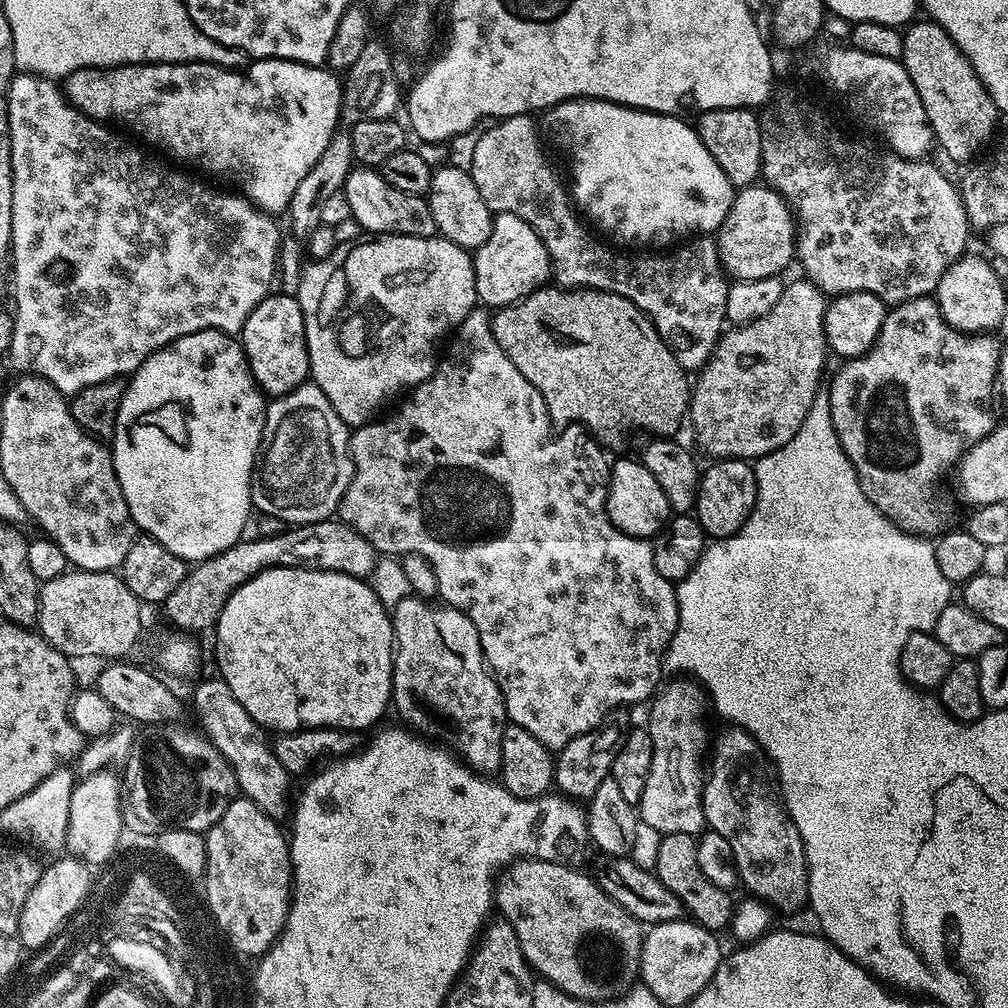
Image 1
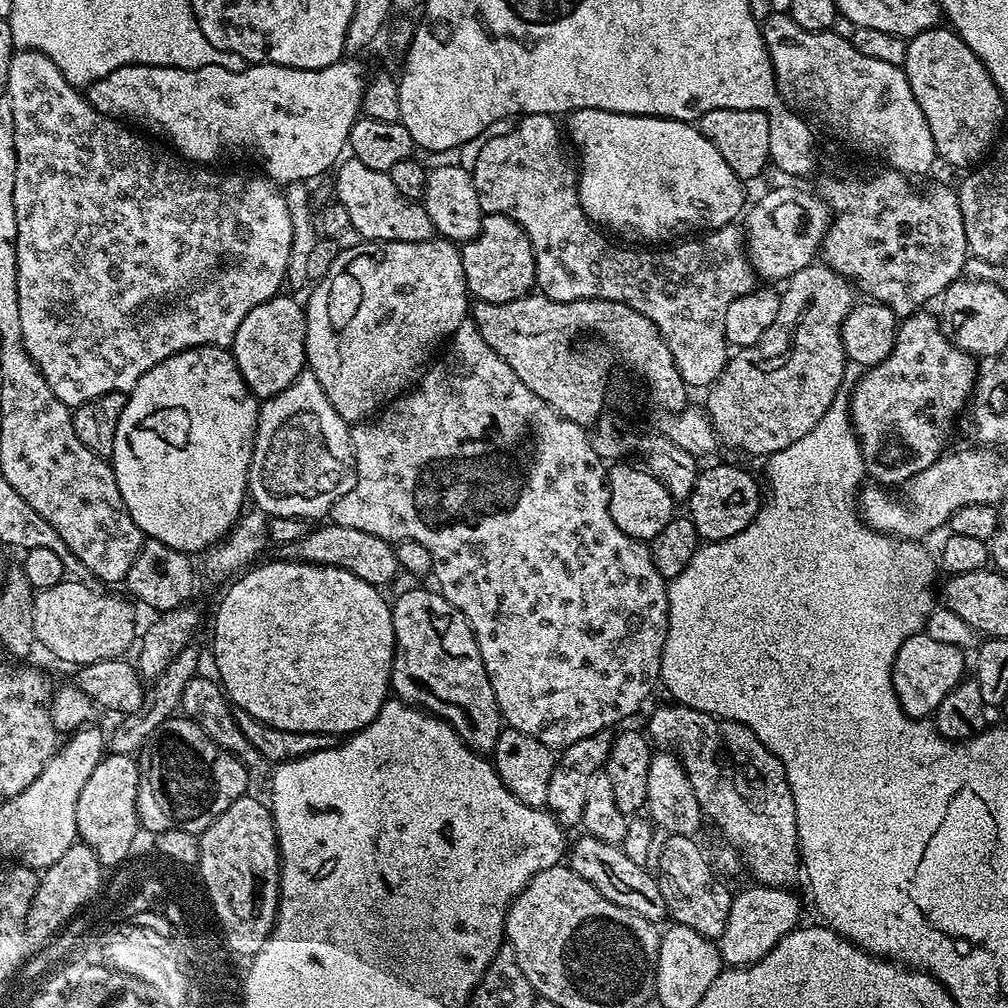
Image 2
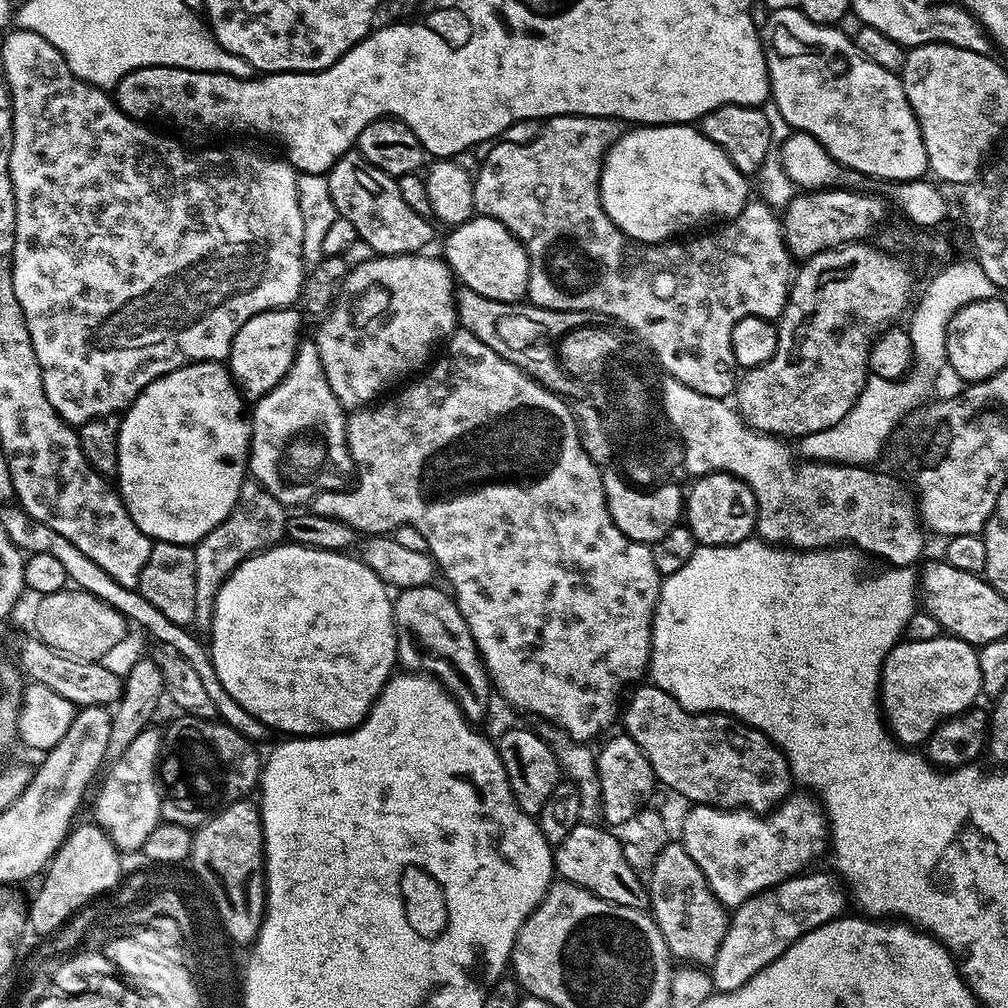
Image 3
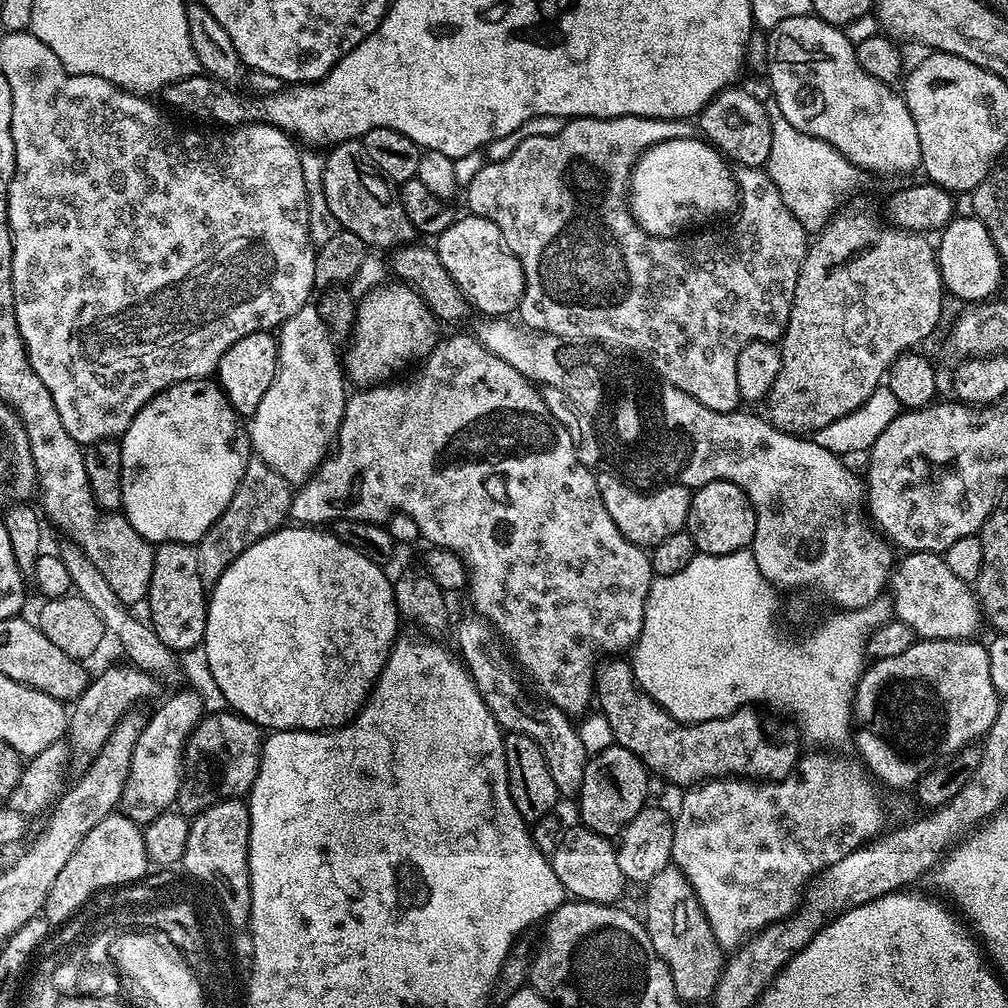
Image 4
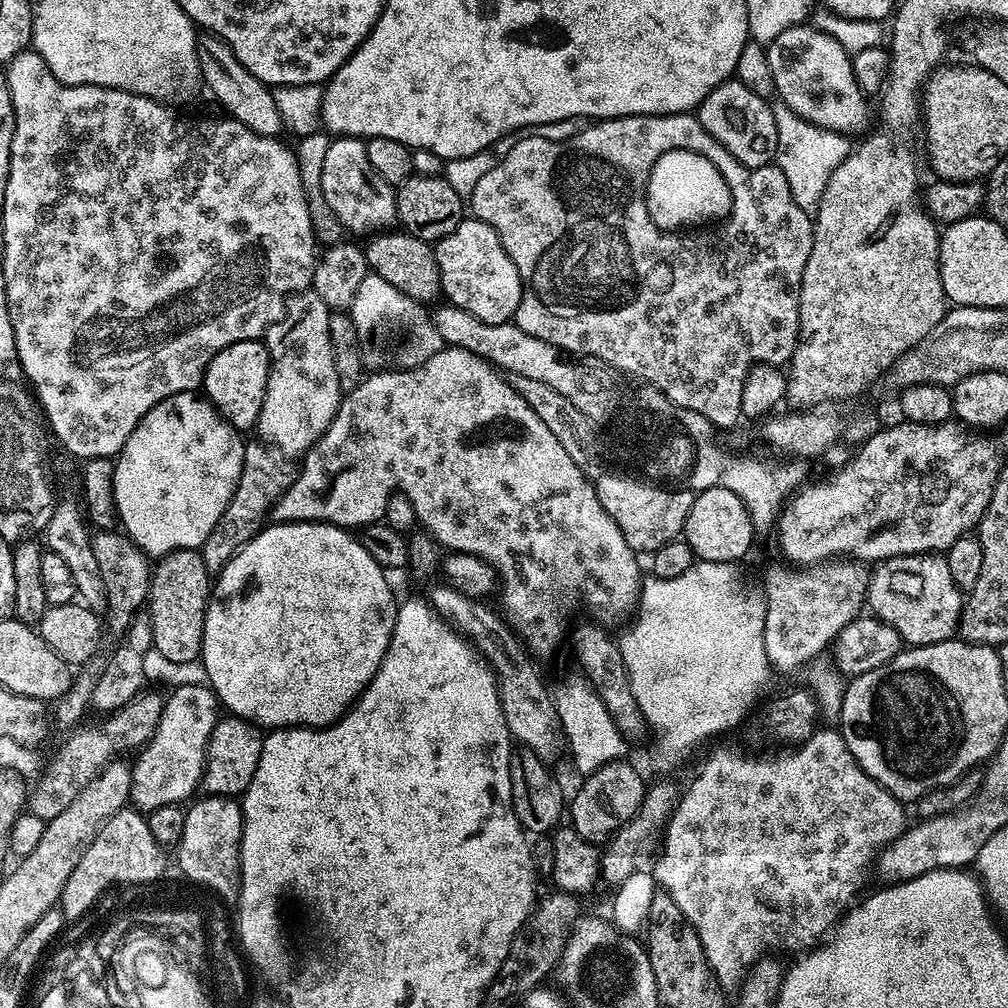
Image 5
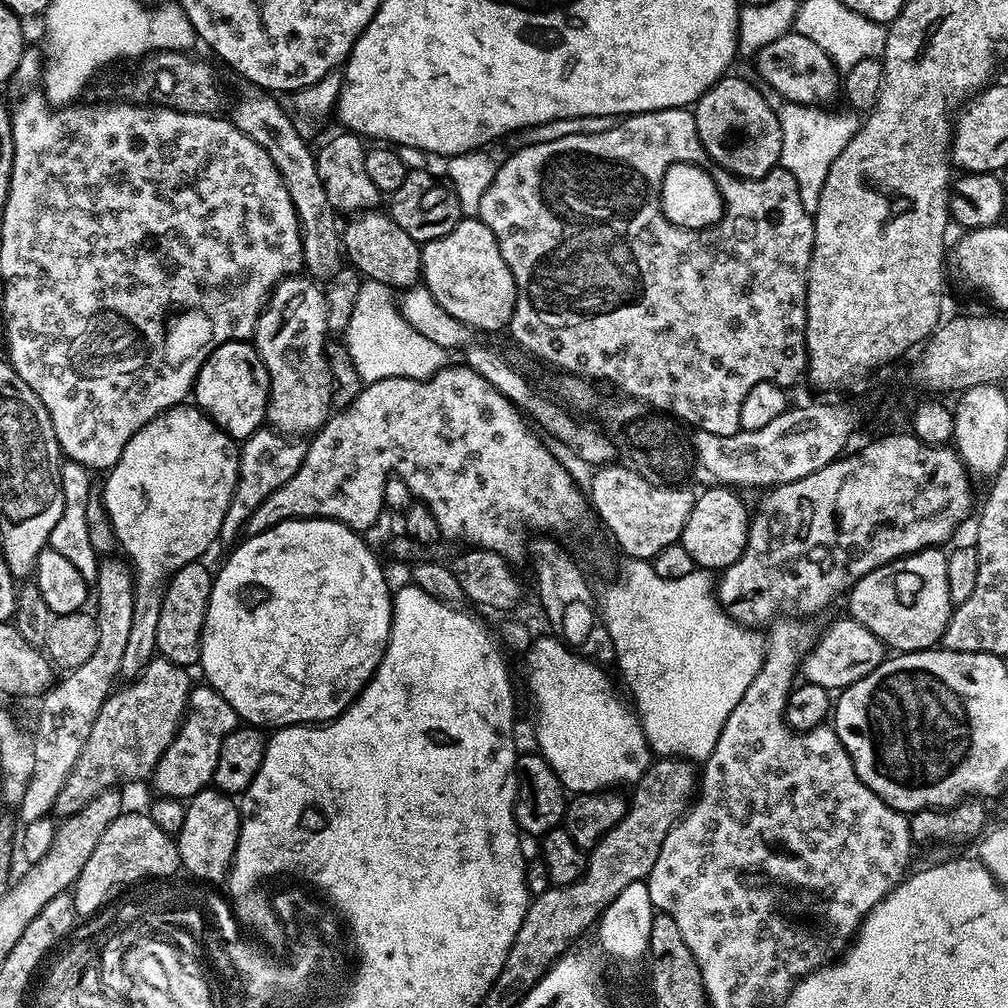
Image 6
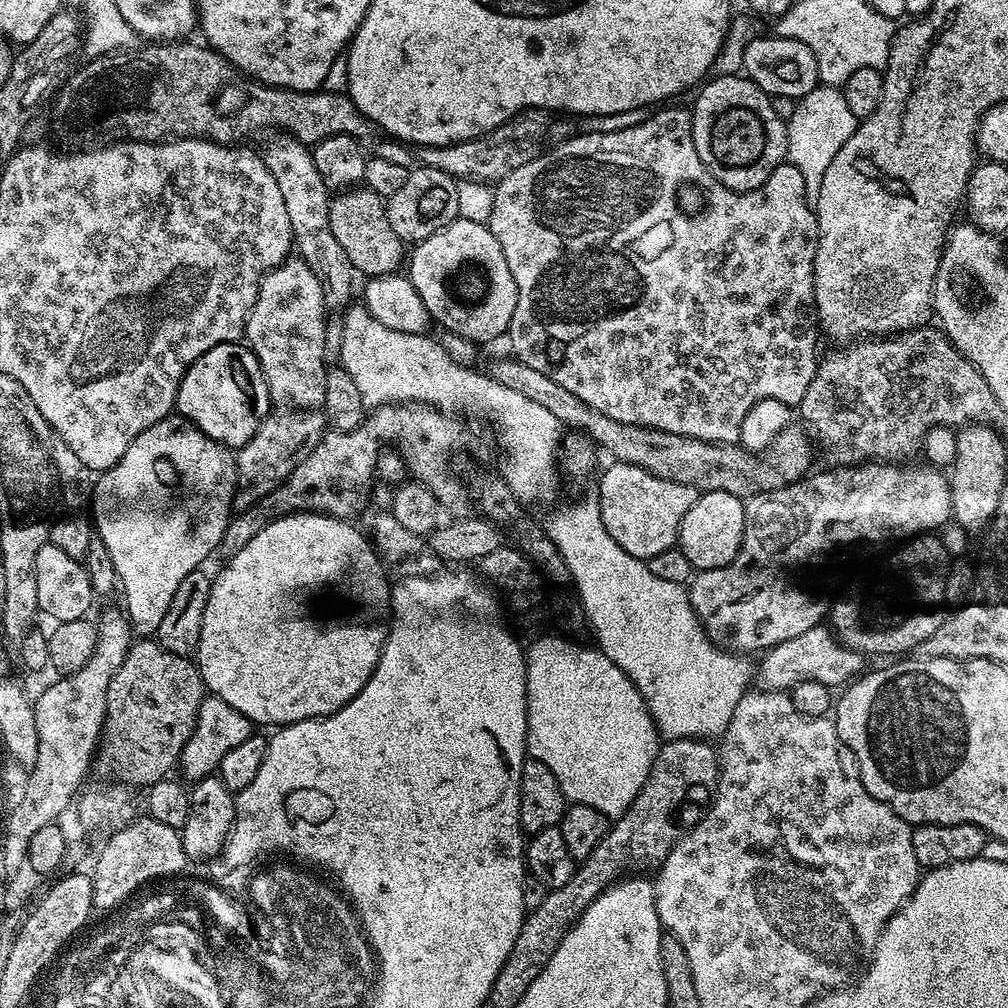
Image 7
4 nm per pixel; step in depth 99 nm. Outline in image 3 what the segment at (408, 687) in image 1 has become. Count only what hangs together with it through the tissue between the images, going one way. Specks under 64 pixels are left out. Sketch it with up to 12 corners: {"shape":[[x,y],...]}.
{"shape":[[443,587],[395,597],[401,669],[431,674],[480,722],[494,689]]}

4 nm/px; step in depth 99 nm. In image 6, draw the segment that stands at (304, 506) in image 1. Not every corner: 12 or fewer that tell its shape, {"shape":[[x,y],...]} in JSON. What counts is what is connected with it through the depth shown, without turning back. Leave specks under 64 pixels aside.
{"shape":[[276,285],[254,347],[277,432],[304,438],[333,402],[325,289]]}

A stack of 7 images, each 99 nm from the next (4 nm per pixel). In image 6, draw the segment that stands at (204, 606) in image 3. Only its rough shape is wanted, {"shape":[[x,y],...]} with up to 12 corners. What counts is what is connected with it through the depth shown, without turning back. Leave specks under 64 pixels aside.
{"shape":[[261,426],[239,445],[236,492],[219,543],[298,470],[303,439]]}

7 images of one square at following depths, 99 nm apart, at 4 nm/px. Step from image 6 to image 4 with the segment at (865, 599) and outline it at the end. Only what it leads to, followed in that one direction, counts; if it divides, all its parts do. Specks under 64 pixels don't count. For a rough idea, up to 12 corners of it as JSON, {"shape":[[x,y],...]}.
{"shape":[[939,552],[895,565],[895,619],[925,640],[972,640],[982,613]]}

